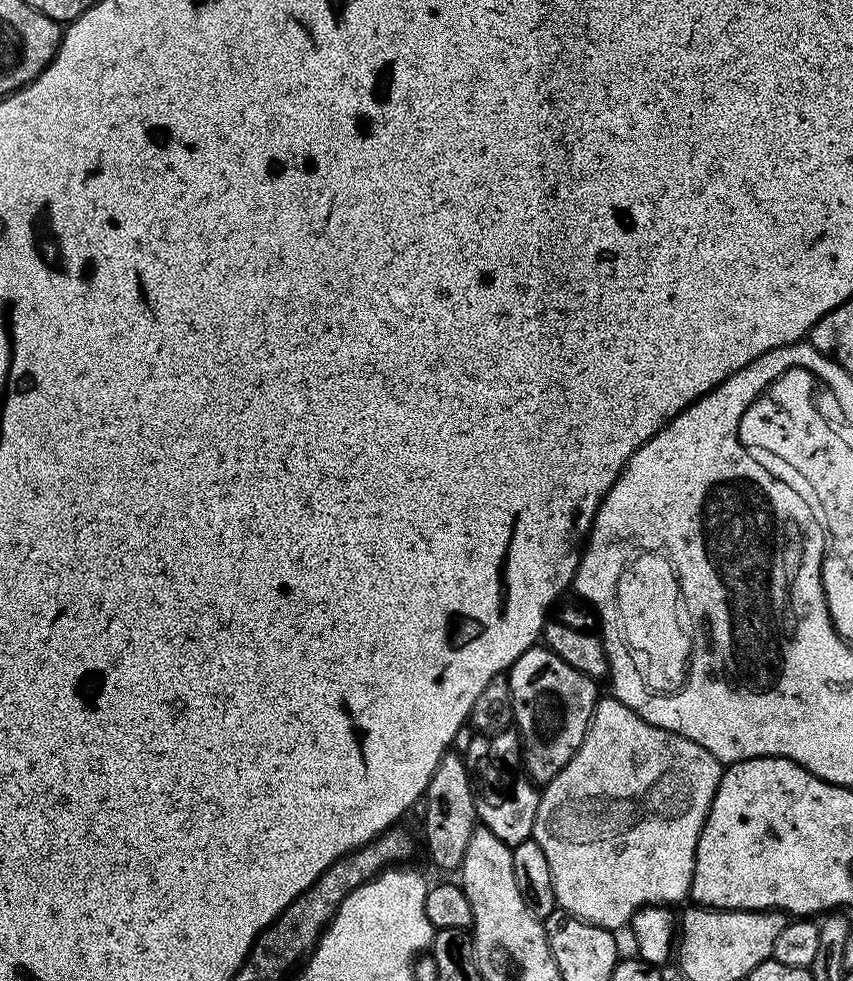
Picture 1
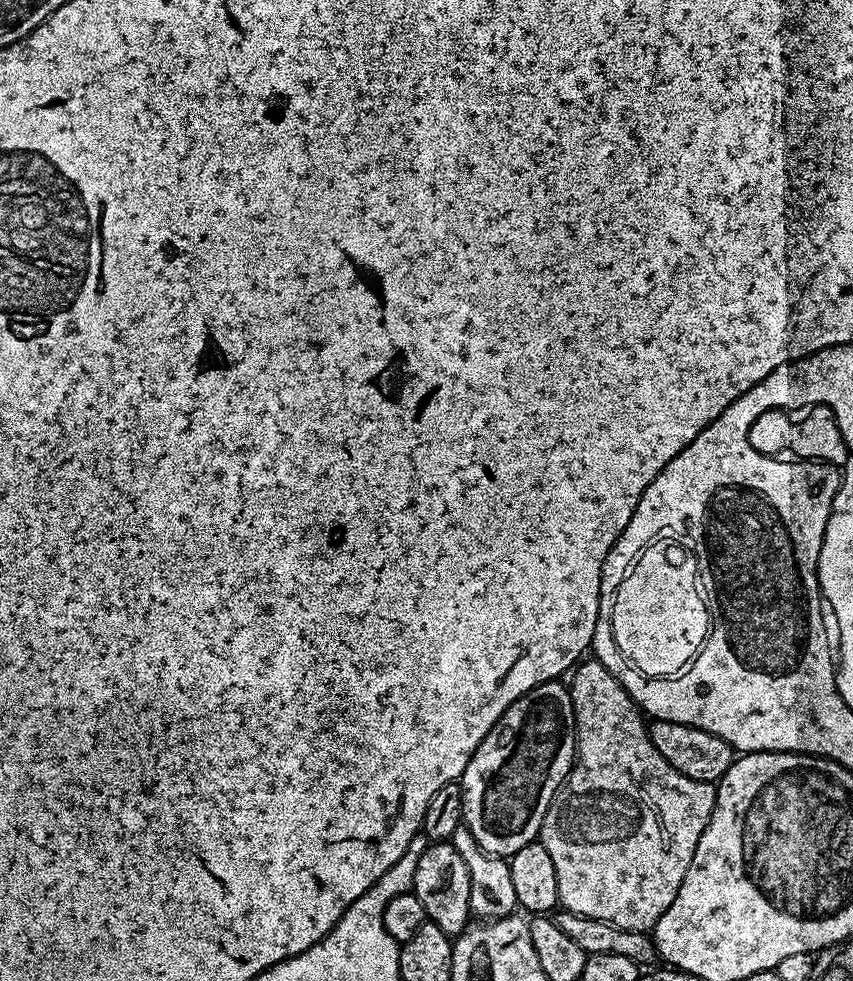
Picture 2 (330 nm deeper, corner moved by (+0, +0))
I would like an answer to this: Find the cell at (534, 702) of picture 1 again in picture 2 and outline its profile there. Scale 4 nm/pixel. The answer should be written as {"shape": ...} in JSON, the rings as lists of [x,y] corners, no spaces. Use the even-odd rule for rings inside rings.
{"shape":[[[559,679],[547,680],[515,700],[488,731],[486,738],[482,738],[466,770],[460,775],[463,827],[468,828],[470,834],[474,834],[474,842],[492,856],[510,858],[522,850],[522,846],[533,843],[539,837],[546,810],[572,770],[576,759],[574,706],[567,687],[560,683]]]}

